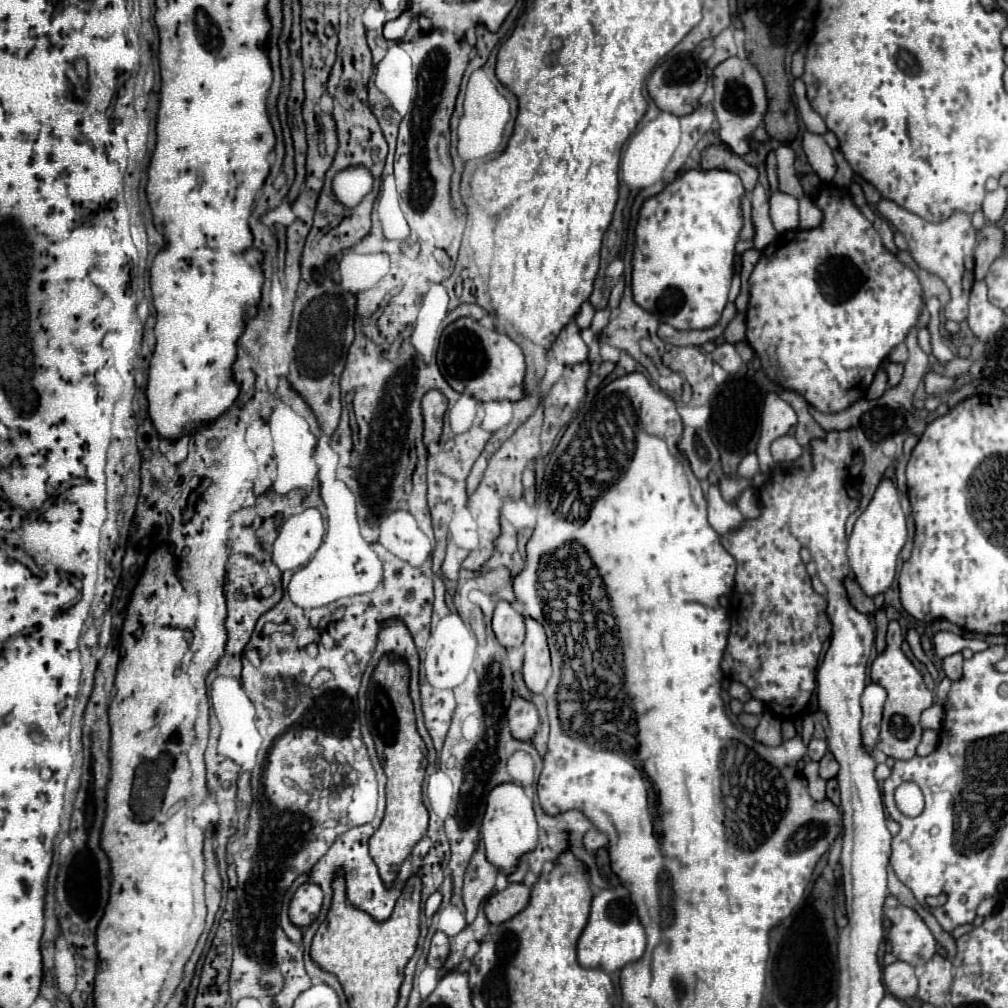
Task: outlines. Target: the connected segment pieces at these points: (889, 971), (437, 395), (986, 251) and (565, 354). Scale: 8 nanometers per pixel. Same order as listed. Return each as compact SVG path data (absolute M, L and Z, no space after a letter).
M893 962L891 966L885 968L883 972L883 982L887 986L887 990L901 998L901 1000L907 1000L907 998L913 998L917 996L917 990L919 990L919 980L917 980L917 970L907 964L907 962Z
M429 390L423 396L423 418L425 418L425 444L439 440L443 428L443 416L449 406L449 400L439 390Z
M985 226L977 232L977 248L975 248L975 280L983 280L991 262L995 262L1003 254L1005 232L1001 226Z
M571 320L557 336L557 340L551 346L553 354L557 360L561 360L563 364L579 364L587 360L589 348L585 346L585 342L581 340L579 328L577 324Z

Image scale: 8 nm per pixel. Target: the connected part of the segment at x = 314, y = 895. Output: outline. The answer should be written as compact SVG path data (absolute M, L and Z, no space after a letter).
M303 884L297 888L289 902L289 920L299 926L307 928L319 914L323 904L323 892L317 884Z

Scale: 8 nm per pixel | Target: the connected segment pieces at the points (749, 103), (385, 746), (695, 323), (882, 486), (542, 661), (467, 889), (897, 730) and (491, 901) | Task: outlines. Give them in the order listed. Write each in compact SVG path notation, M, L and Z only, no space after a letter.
M729 58L725 62L721 62L715 70L715 114L717 120L721 124L719 128L719 140L725 142L735 154L745 156L751 152L749 148L749 138L751 134L763 124L765 112L767 112L767 96L765 96L765 86L763 80L759 76L759 72L755 70L753 64L749 64L749 60L741 60L741 58Z
M389 654L379 660L369 686L367 726L373 734L381 766L387 774L387 808L381 826L369 838L369 854L375 860L383 882L391 886L401 862L423 838L429 822L421 792L427 764L427 748L415 728L415 712L409 698L409 664L405 660L391 660Z
M687 170L663 192L647 198L639 210L635 228L635 254L633 254L633 300L647 312L655 314L677 330L705 330L721 320L727 306L727 294L733 278L735 244L743 228L741 198L745 188L741 178L731 170Z
M883 478L883 482L879 482L879 488L873 500L865 508L865 512L857 518L853 526L853 534L849 538L849 548L847 548L847 556L849 556L851 570L855 574L855 580L869 598L875 598L877 594L883 594L891 588L895 578L895 568L897 568L897 556L905 544L905 538L907 538L907 528L905 528L905 516L897 498L897 488L891 480Z
M527 618L525 624L527 624L527 638L523 642L523 648L525 648L523 678L531 692L543 694L551 678L551 658L549 658L551 654L547 646L545 628L533 618Z
M479 844L479 848L469 860L469 866L465 872L465 884L463 884L463 902L465 902L469 924L475 920L481 900L485 900L495 890L497 874L499 874L497 866L493 866L485 858L483 844Z
M891 620L887 630L887 650L879 654L871 666L871 680L887 690L885 710L883 710L883 722L881 722L881 736L877 742L877 750L885 752L887 756L895 760L909 760L915 756L915 748L921 740L921 724L919 716L923 710L927 710L933 704L933 694L927 690L921 673L915 670L915 666L907 660L907 656L901 650L901 626L899 622Z
M509 884L503 892L495 892L485 902L485 916L491 924L503 924L519 914L529 902L531 890L525 884Z

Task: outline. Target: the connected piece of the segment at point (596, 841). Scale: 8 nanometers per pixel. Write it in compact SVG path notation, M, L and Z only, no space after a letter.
M591 828L591 830L585 834L583 842L585 842L585 848L587 848L589 852L595 852L595 850L607 846L607 844L609 844L609 838L607 838L607 834L599 832L597 828Z

